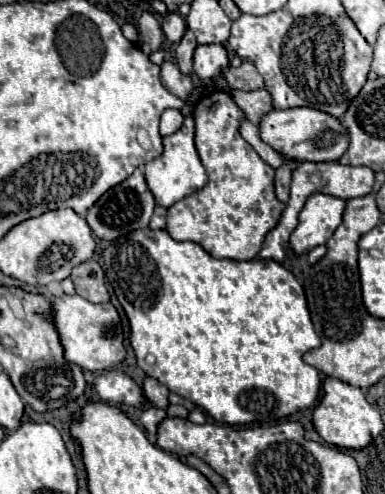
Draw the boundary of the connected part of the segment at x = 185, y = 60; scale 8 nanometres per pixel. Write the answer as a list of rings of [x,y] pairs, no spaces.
[[[190,28],[186,30],[186,34],[182,36],[178,48],[176,48],[176,62],[178,62],[178,68],[184,72],[184,74],[190,74],[192,72],[192,56],[194,56],[194,48],[198,46],[196,42],[196,36],[190,32]]]

